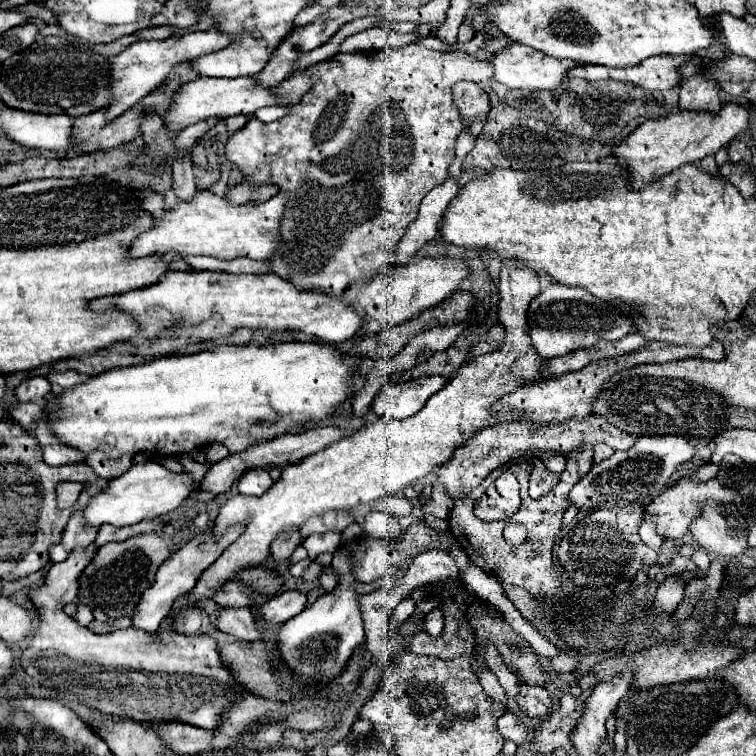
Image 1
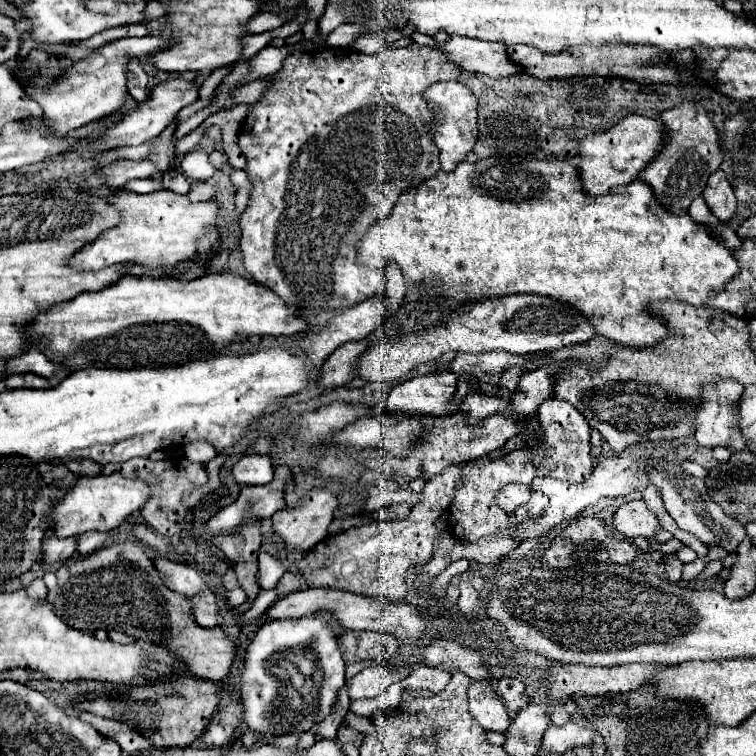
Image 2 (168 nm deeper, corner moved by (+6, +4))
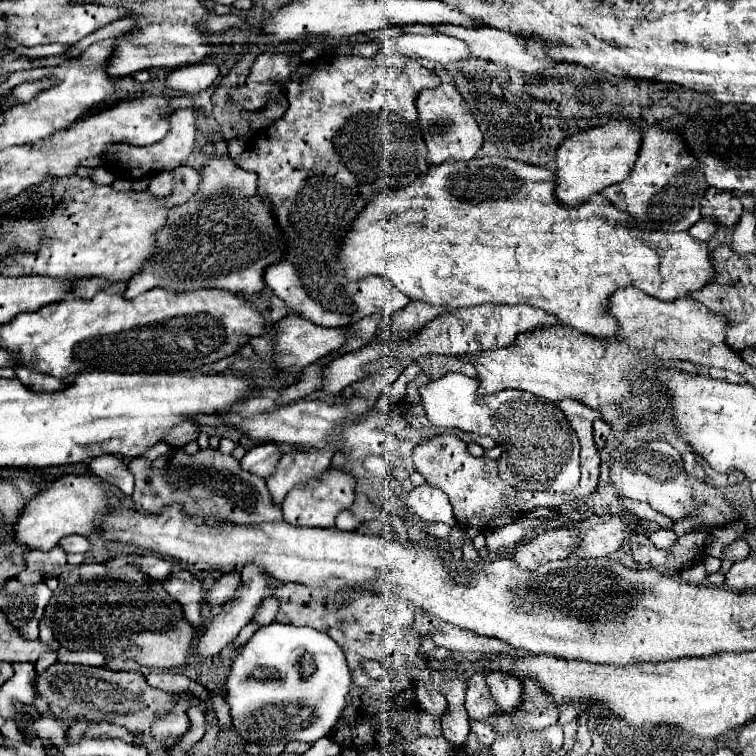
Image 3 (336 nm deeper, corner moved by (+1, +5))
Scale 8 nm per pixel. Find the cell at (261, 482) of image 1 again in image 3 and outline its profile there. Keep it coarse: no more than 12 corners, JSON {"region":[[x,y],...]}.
{"region":[[275,443],[257,445],[241,469],[267,479],[281,453]]}

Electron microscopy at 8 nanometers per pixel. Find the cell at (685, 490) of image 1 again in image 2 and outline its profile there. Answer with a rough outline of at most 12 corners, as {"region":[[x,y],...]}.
{"region":[[642,500],[614,512],[612,528],[630,540],[656,534],[658,518]]}

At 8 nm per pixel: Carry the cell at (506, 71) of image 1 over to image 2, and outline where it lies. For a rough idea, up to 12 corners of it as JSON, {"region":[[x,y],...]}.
{"region":[[450,36],[434,48],[466,72],[516,76],[498,42]]}

